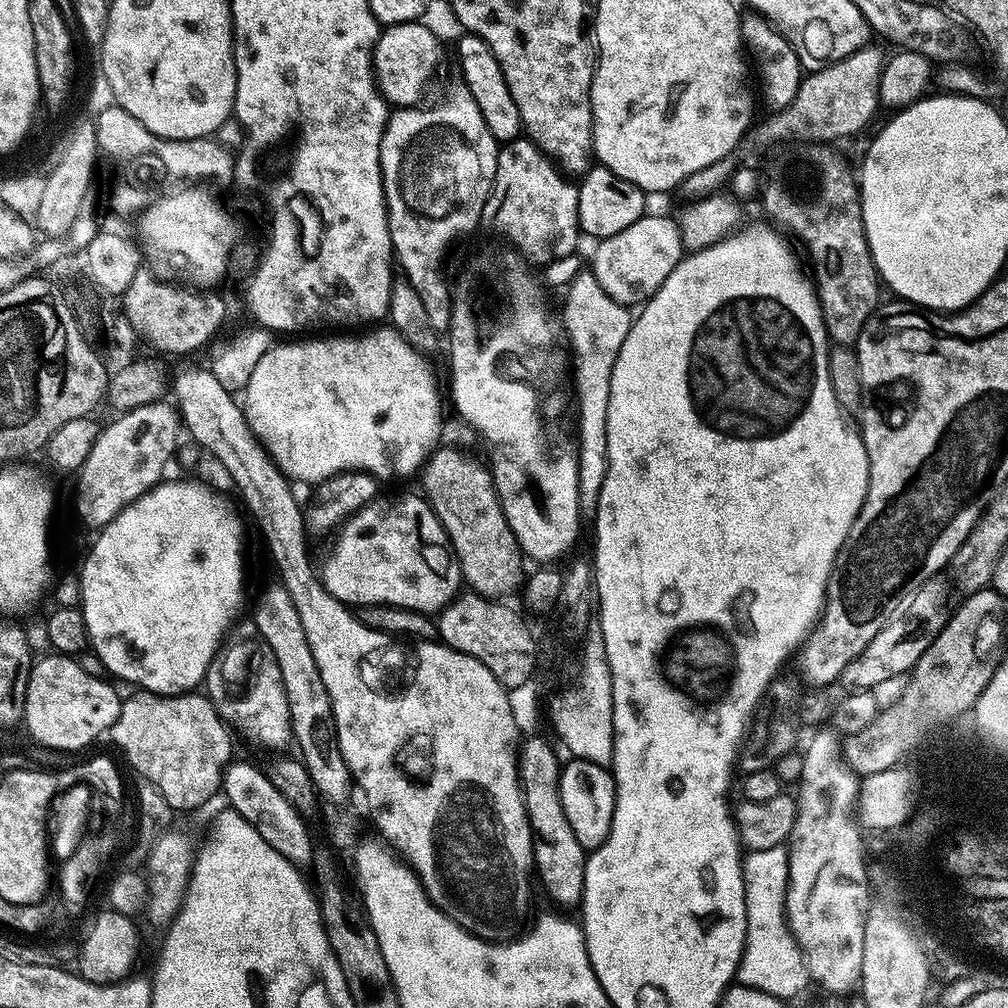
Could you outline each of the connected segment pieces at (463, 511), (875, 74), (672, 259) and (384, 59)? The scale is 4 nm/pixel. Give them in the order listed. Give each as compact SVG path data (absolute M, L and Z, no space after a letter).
M437 447L422 469L422 477L424 476L422 495L434 510L438 522L442 522L446 530L448 540L452 543L452 550L456 554L456 561L460 563L463 583L480 596L508 598L524 574L526 557L506 522L504 508L500 505L500 499L496 496L496 486L492 483L492 473L485 465L483 468L474 457L467 456L456 448L444 447Z
M867 44L845 59L815 69L811 74L803 77L796 100L787 109L769 115L769 120L764 120L761 124L759 121L751 129L750 140L756 144L768 144L767 146L796 141L837 142L836 140L848 138L862 131L871 122L876 110L880 108L879 84L885 61L886 54L883 54L874 44Z
M645 214L637 218L626 230L605 236L592 252L592 271L602 290L625 306L643 305L659 288L672 271L680 265L686 249L680 237L680 225L668 216Z
M424 22L411 24L389 24L380 33L376 51L372 56L372 66L380 93L389 105L410 108L421 103L424 87L440 64L440 40L424 25Z

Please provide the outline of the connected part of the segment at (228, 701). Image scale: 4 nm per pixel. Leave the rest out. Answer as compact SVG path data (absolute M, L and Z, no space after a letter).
M259 638L230 644L208 667L208 699L218 705L221 717L238 722L246 732L253 732L258 743L266 744L272 748L270 750L287 749L284 747L293 743L292 715L286 702L286 690L282 686L282 670L278 670L278 658L274 658L274 650L270 650L268 643Z

